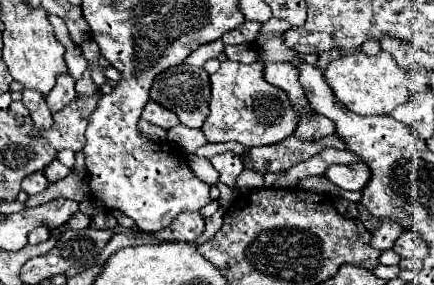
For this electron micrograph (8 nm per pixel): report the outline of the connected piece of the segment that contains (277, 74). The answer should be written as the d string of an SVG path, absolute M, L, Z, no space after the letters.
M263 61L263 75L271 85L277 85L279 89L285 89L289 93L289 99L293 101L293 107L299 111L309 111L303 87L299 83L299 69L291 63L273 63Z

